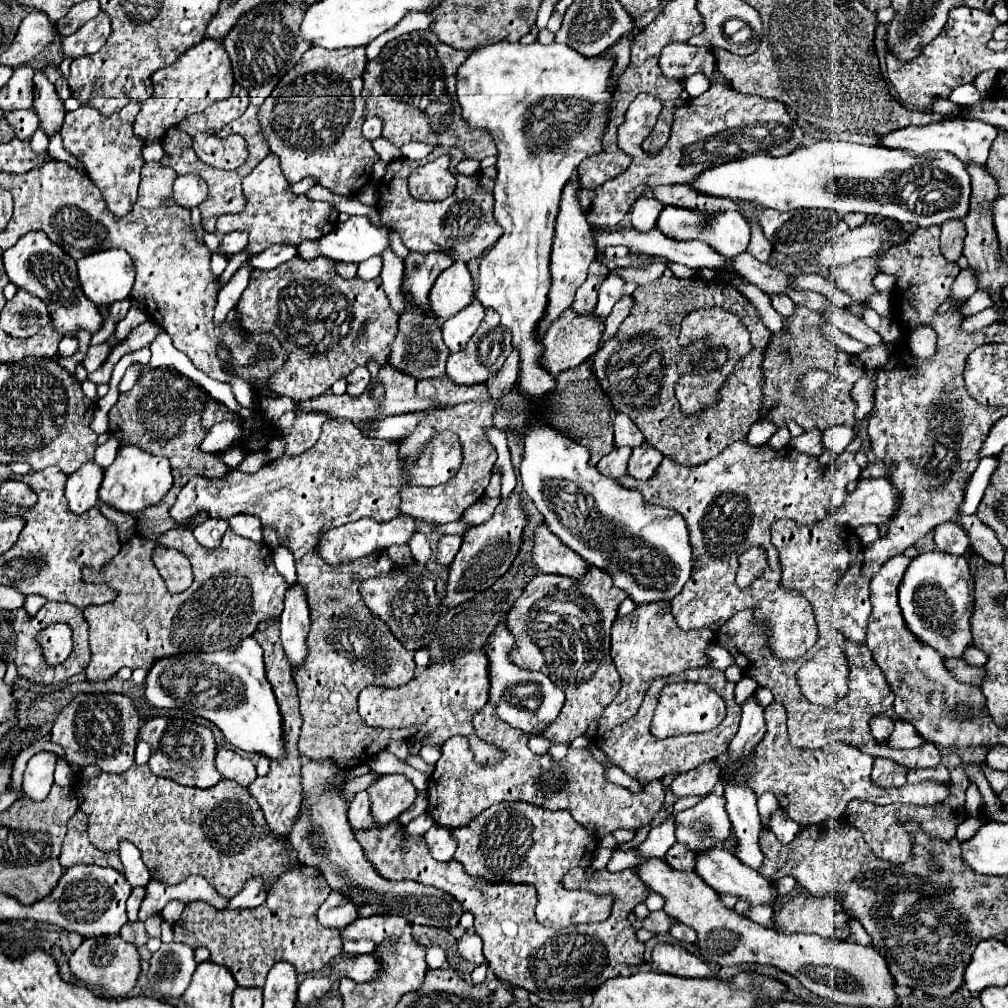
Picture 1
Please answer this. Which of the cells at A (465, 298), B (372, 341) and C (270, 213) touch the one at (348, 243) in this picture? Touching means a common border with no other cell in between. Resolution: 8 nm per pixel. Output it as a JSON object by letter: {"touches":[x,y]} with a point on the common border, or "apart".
{"A":"apart","B":{"touches":[315,257]},"C":{"touches":[313,239]}}

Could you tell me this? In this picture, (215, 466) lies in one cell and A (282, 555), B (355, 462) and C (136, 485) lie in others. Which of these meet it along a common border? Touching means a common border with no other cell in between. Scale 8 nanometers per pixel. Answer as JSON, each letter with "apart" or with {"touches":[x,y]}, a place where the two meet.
{"A":"apart","B":{"touches":[183,487]},"C":{"touches":[170,473]}}

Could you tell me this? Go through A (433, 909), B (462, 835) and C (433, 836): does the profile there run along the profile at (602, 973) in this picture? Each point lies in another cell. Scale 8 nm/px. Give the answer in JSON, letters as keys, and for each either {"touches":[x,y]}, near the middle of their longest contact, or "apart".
{"A":{"touches":[404,879]},"B":{"touches":[537,894]},"C":{"touches":[431,853]}}

